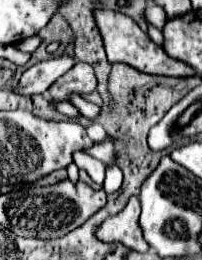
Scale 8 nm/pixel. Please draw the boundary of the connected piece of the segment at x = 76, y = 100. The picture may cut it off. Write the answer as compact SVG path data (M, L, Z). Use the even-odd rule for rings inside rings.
M70 95L68 103L72 103L72 105L80 111L80 115L84 115L84 117L88 117L88 119L94 119L94 117L100 113L100 107L98 107L98 105L82 99L80 95Z

